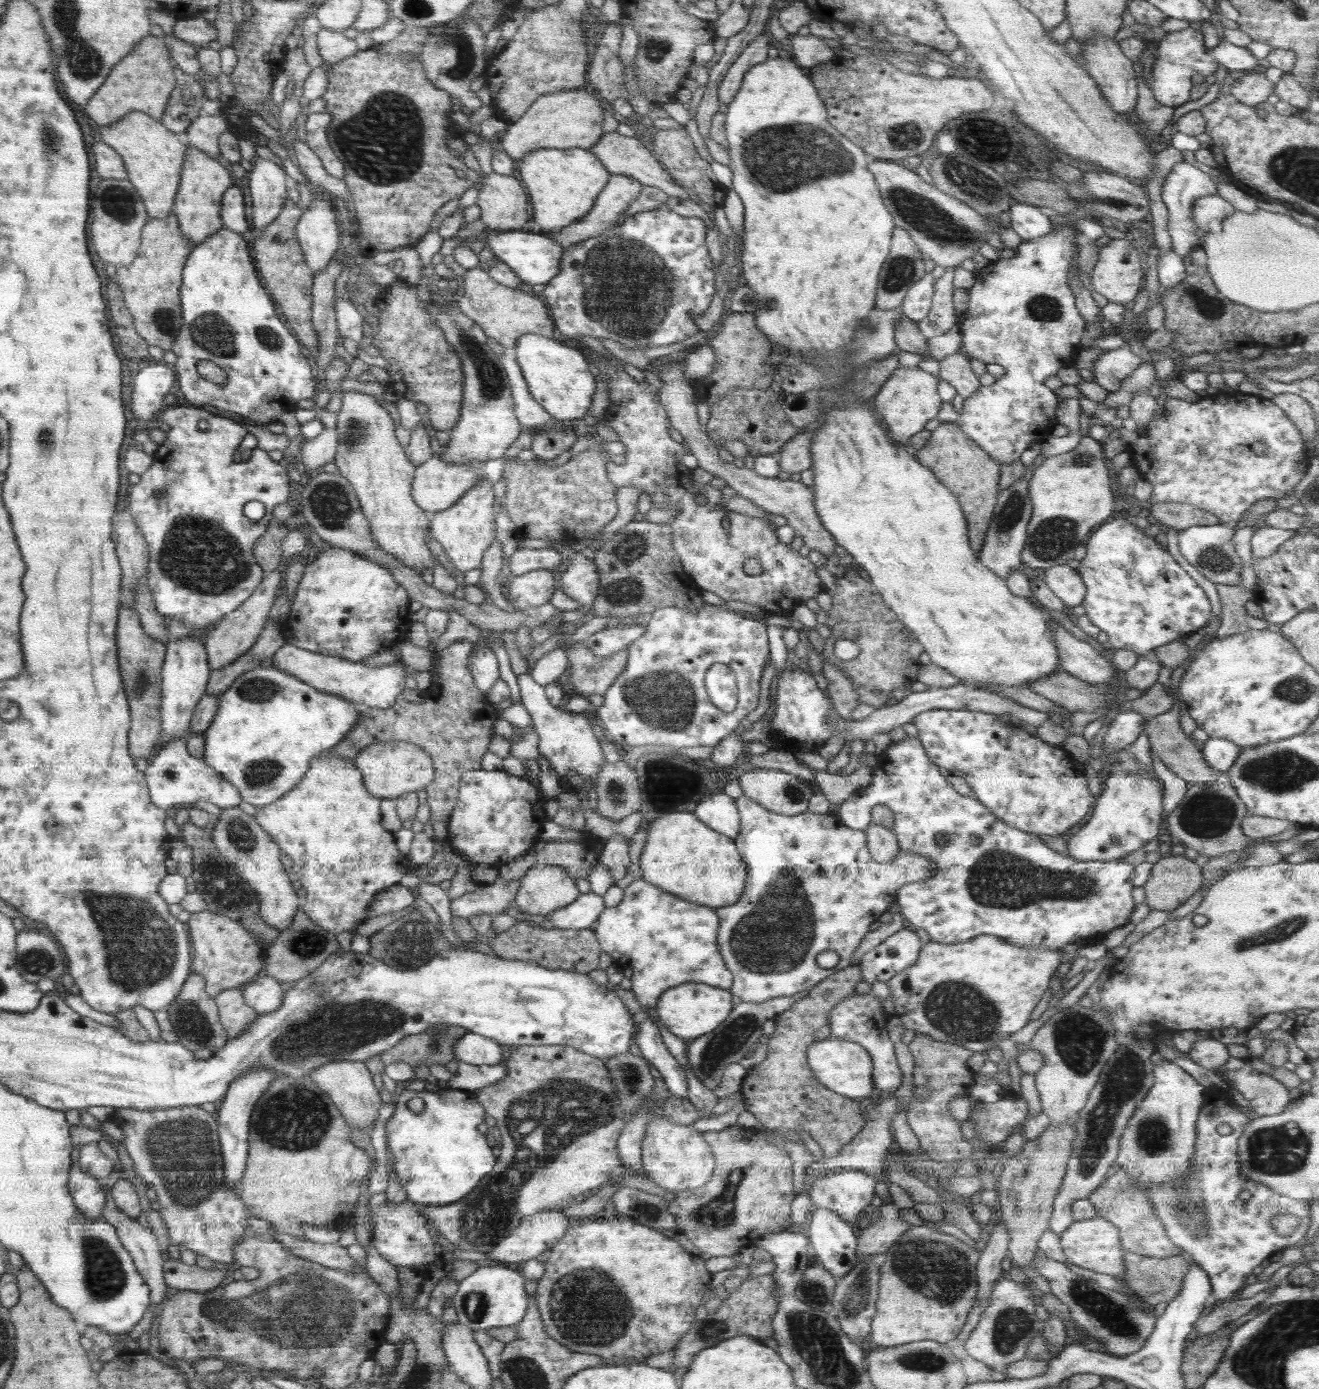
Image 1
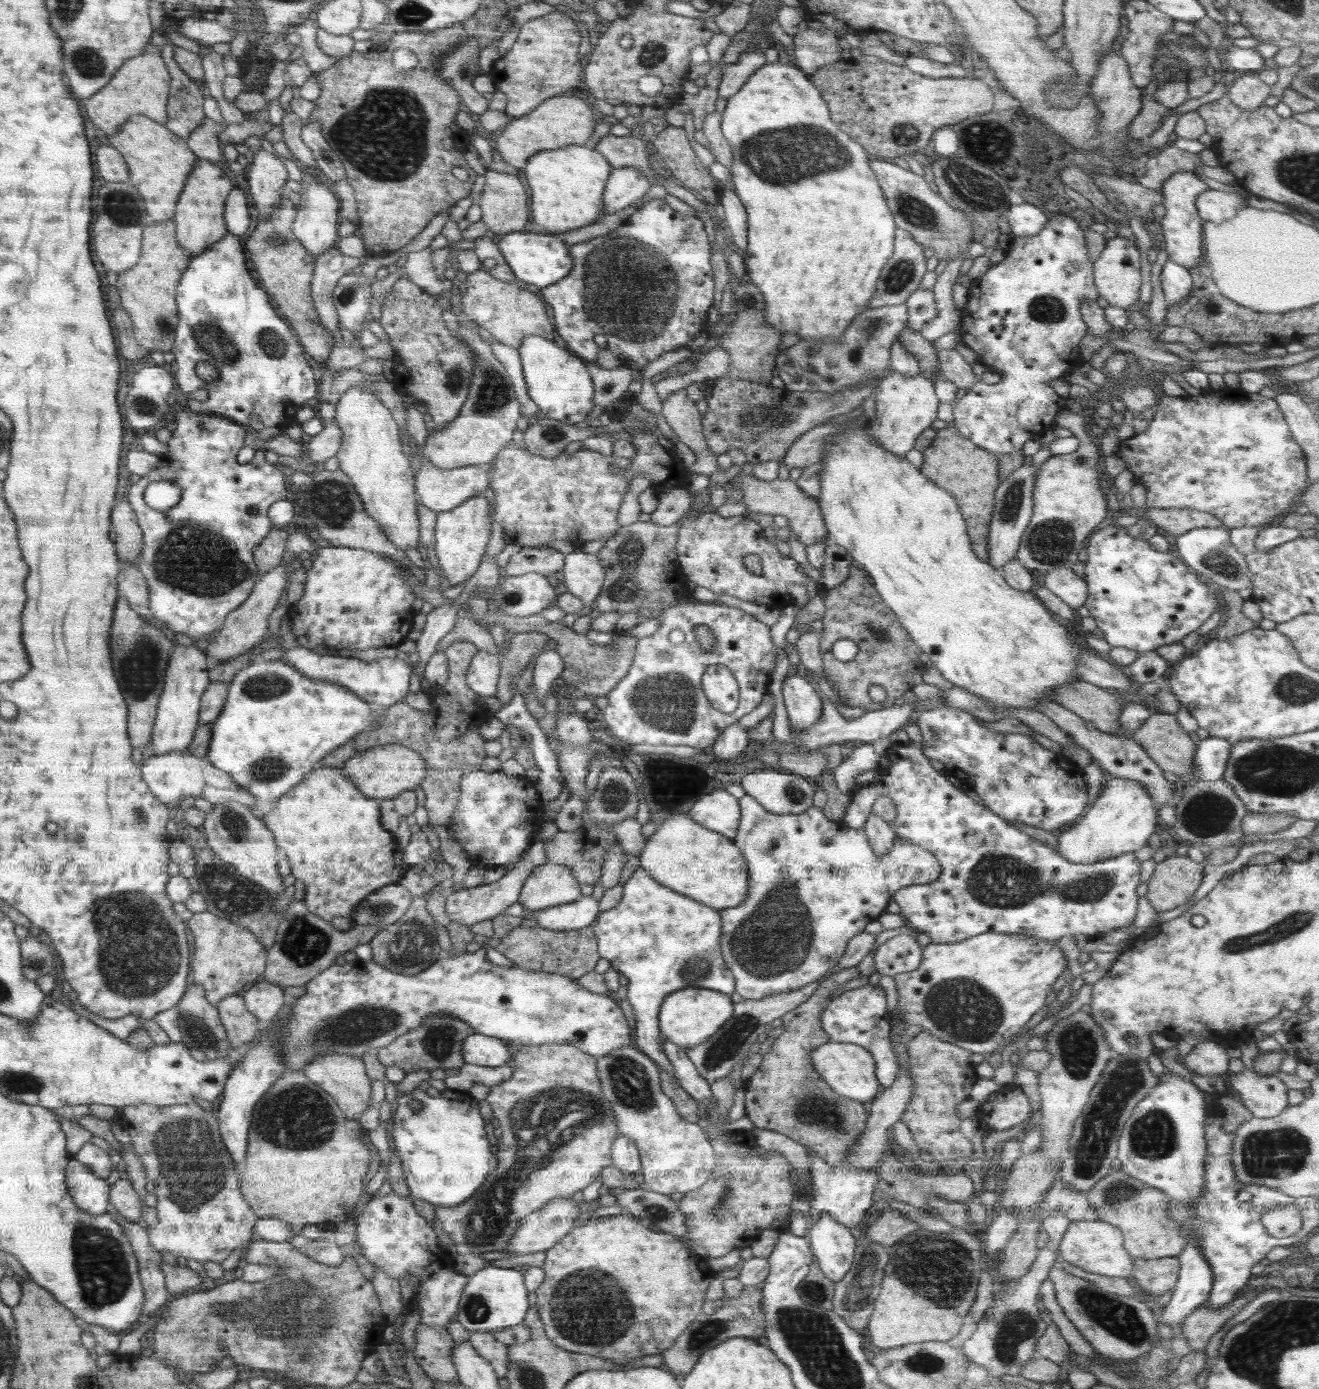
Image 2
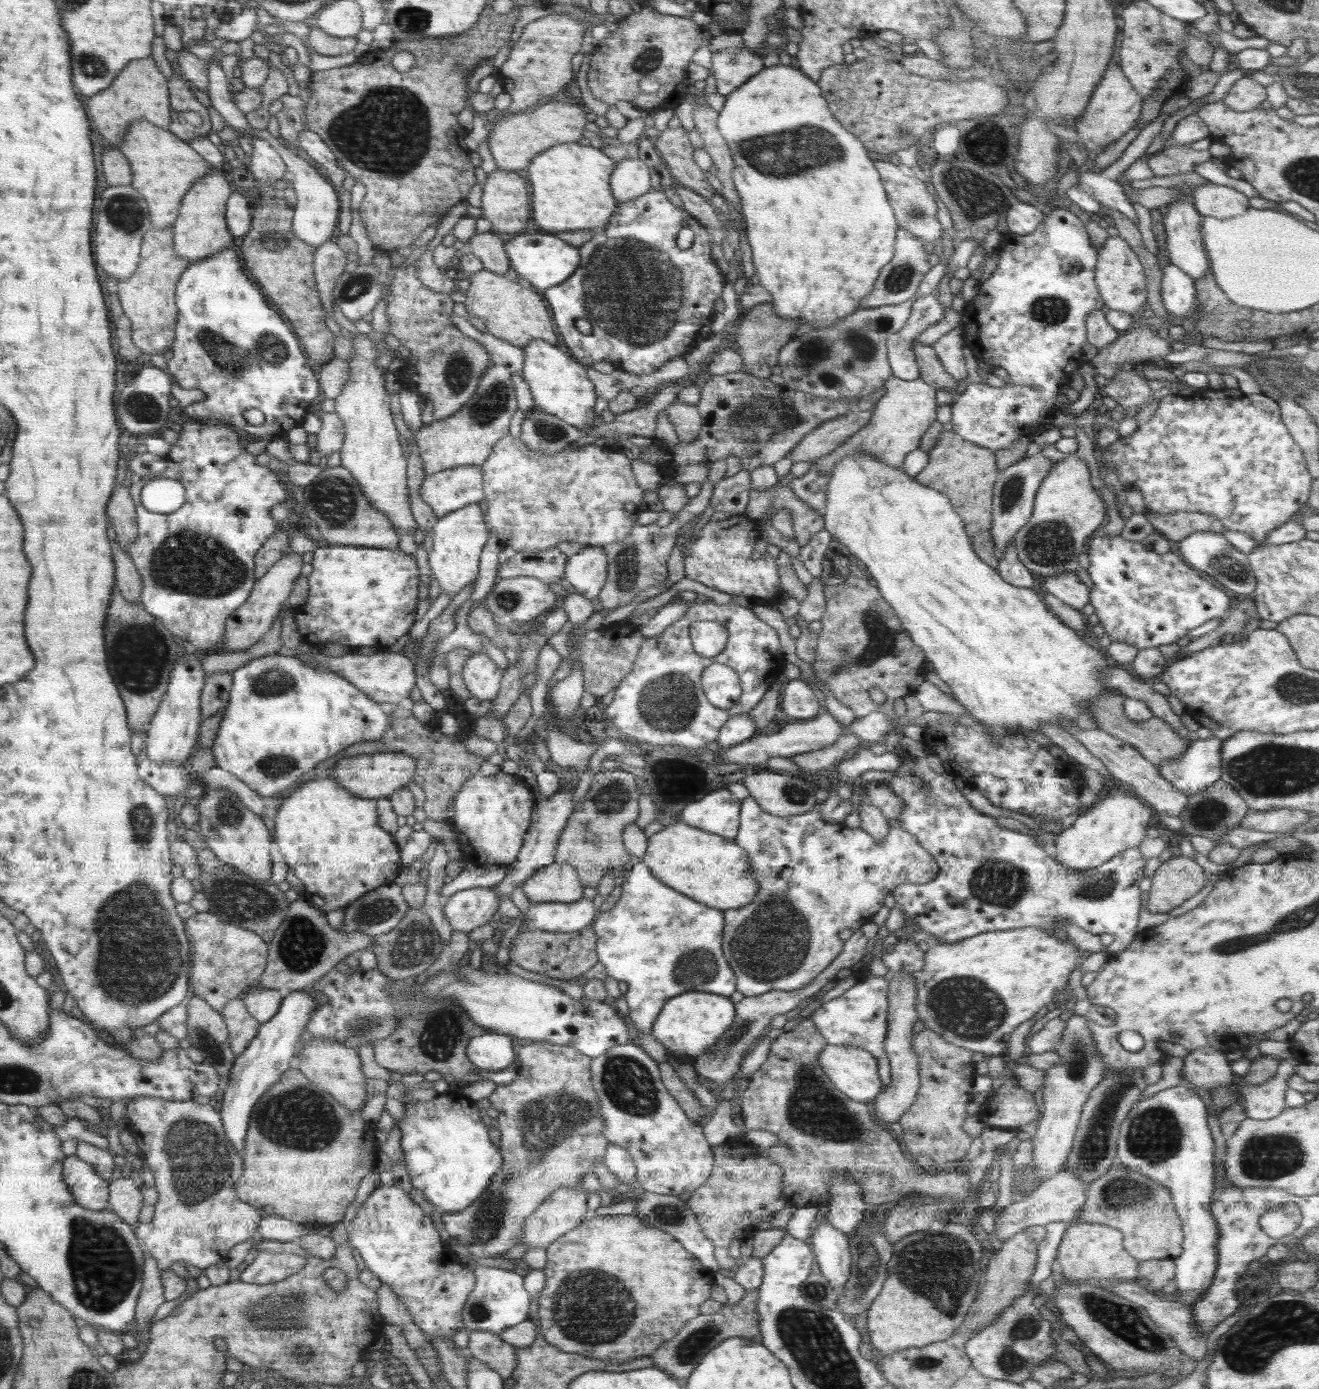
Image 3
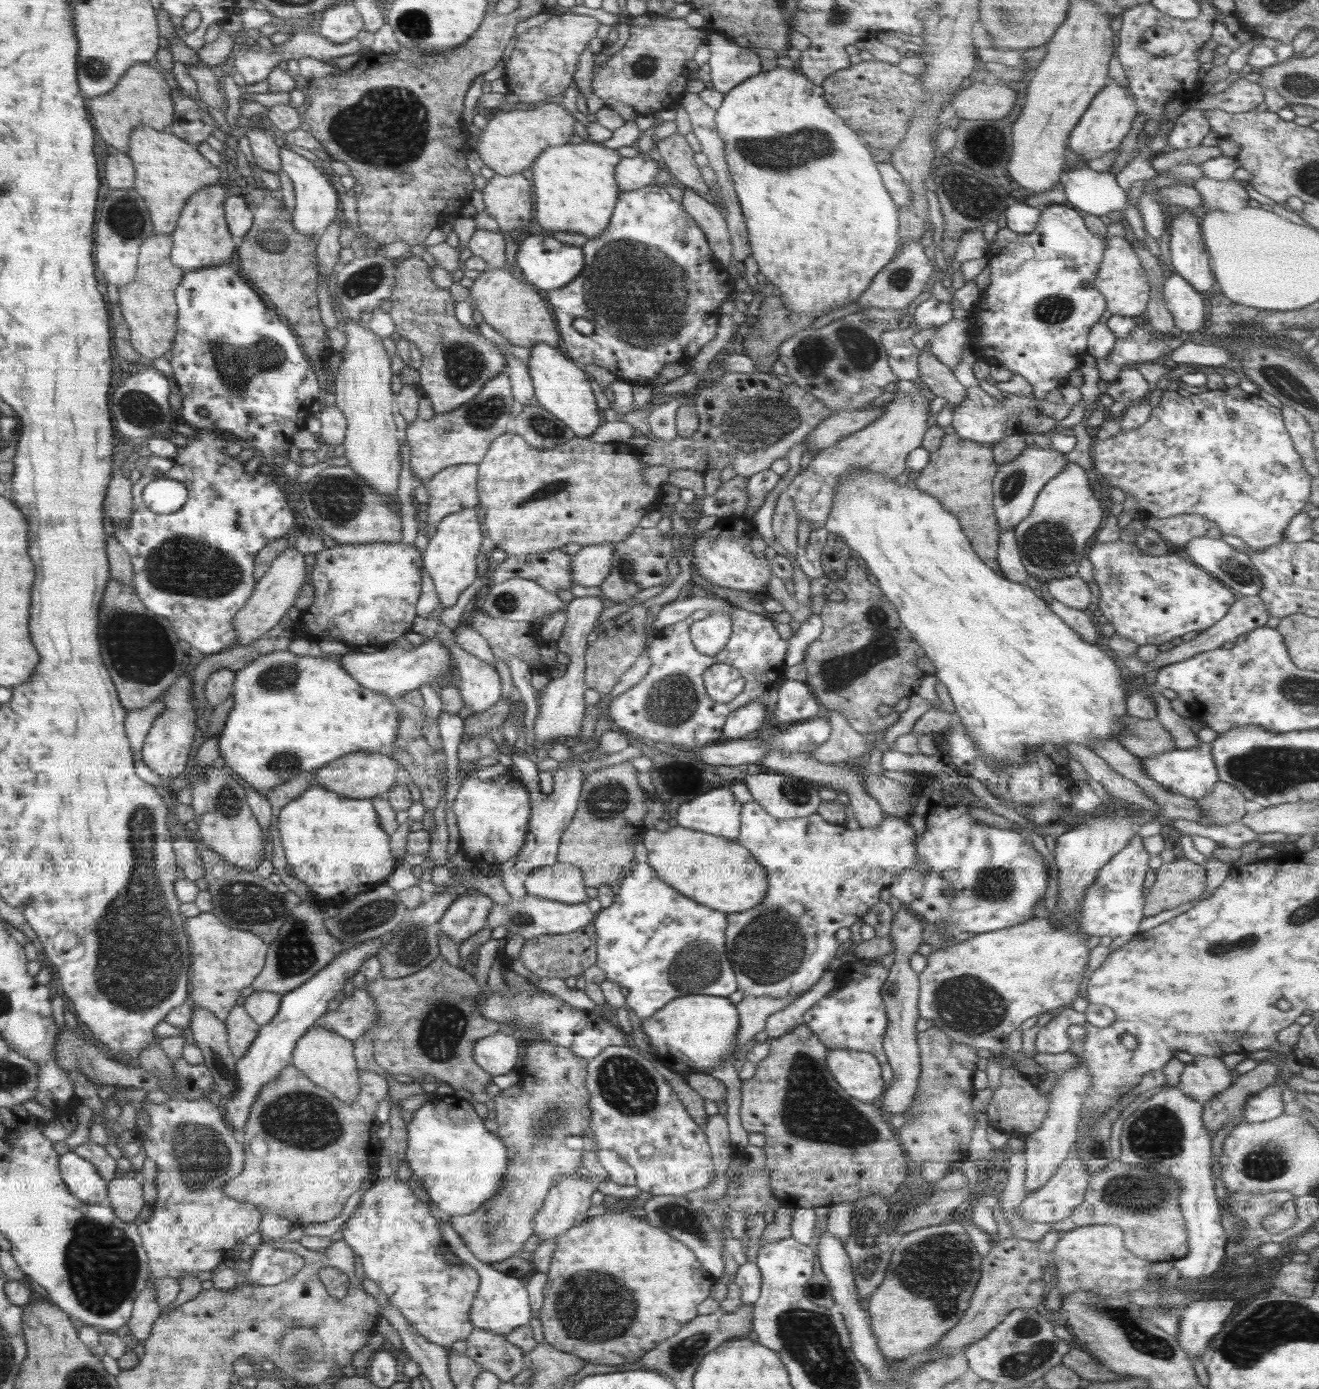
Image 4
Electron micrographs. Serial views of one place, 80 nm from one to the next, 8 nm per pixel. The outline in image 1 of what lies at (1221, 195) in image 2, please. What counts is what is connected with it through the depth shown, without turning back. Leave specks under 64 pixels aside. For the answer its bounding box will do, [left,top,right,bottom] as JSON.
[1192,194,1235,242]

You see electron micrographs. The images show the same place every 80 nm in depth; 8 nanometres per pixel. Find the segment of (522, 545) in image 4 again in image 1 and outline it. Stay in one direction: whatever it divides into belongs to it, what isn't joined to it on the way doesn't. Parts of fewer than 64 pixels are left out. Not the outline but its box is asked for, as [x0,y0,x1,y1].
[500,449,625,541]

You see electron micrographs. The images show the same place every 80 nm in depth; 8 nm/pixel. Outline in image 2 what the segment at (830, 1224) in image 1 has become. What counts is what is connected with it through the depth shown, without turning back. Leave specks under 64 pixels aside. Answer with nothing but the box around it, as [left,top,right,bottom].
[809,1213,856,1284]

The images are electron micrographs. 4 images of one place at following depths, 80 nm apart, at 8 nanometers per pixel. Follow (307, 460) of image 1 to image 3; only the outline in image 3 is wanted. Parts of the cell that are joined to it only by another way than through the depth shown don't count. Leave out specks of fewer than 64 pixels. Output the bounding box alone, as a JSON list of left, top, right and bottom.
[312,411,345,456]

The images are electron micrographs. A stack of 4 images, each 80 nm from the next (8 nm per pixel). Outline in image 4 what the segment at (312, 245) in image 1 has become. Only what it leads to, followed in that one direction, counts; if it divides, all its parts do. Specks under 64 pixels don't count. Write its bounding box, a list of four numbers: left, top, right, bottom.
[279,146,338,237]

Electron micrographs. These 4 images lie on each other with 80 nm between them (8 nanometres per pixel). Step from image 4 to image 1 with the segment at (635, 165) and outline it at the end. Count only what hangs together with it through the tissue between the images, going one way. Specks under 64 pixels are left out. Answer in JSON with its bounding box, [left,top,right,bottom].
[552,174,644,251]

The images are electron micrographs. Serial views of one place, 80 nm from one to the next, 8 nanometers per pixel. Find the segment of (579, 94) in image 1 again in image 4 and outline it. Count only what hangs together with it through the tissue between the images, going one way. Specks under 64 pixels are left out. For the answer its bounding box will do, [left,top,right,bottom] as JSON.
[480,102,576,175]

